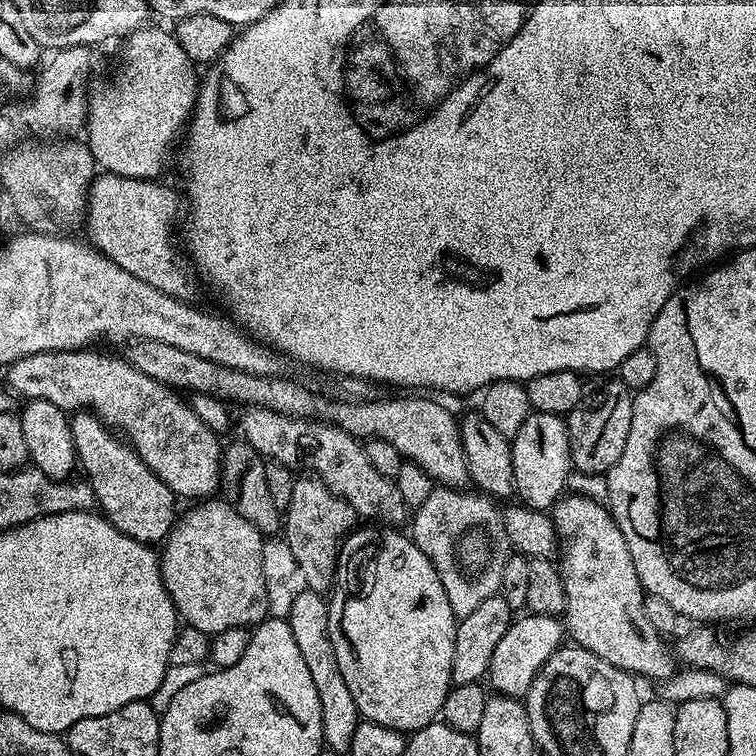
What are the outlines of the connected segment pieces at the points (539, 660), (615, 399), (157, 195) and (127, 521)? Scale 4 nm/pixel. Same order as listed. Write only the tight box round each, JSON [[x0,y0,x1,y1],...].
[[486,614,565,698],[567,378,633,476],[86,171,198,301],[70,410,178,546]]

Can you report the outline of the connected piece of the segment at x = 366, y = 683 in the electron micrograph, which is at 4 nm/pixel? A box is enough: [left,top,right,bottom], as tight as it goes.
[327,526,458,734]

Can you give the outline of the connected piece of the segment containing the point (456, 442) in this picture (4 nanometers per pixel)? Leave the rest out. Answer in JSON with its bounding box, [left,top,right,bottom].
[126,340,469,489]

